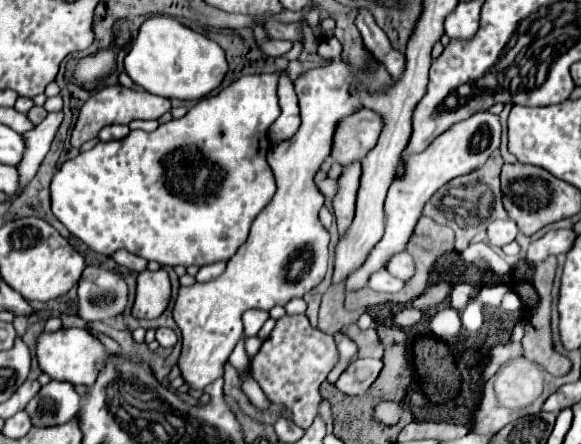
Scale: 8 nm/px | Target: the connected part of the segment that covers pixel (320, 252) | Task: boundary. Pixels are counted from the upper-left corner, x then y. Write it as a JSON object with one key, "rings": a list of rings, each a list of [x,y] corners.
{"rings":[[[325,37],[317,47],[317,55],[329,65],[309,69],[295,79],[301,127],[291,139],[267,153],[267,163],[277,181],[275,197],[255,217],[249,239],[227,261],[227,269],[221,277],[179,289],[173,319],[181,329],[183,349],[177,365],[183,381],[195,391],[203,391],[209,383],[223,377],[223,367],[231,351],[237,341],[243,339],[241,315],[247,309],[269,311],[275,305],[285,305],[293,297],[303,297],[319,285],[327,273],[329,231],[319,221],[325,195],[315,185],[315,175],[331,157],[339,121],[363,109],[363,103],[359,97],[361,83],[345,61],[341,43]]]}

